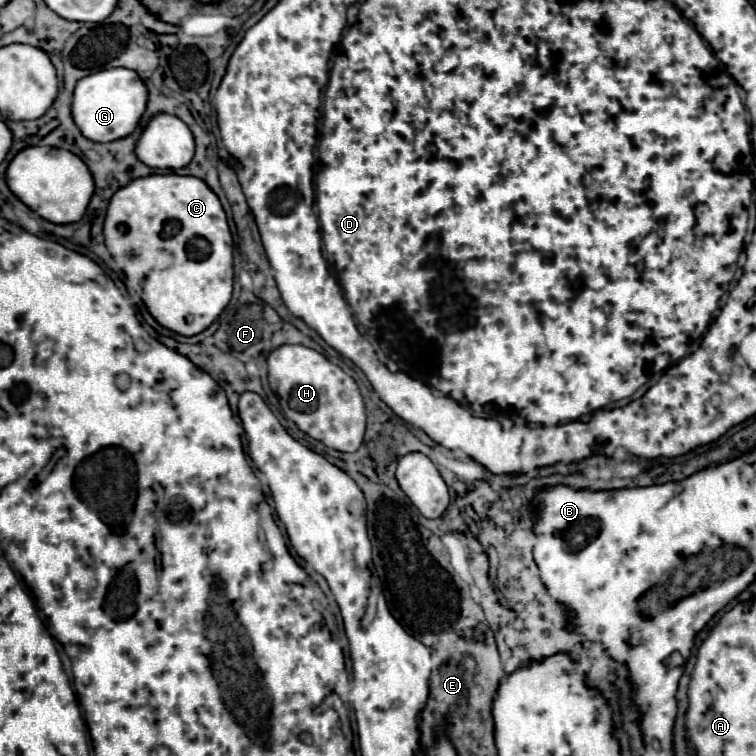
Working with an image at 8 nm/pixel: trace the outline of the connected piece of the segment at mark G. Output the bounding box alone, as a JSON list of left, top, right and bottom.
[72,67,148,141]

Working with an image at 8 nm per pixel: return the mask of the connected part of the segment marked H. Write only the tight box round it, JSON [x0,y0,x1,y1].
[268,345,366,453]

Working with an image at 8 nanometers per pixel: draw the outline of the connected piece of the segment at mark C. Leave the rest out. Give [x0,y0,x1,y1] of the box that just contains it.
[104,173,234,337]

